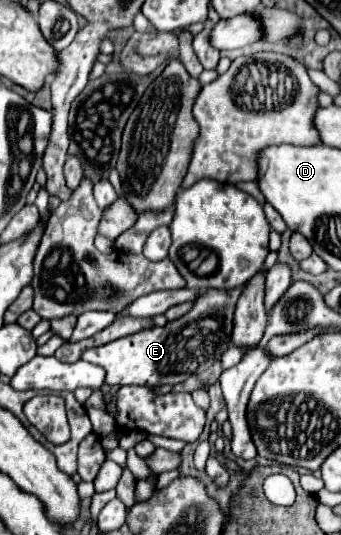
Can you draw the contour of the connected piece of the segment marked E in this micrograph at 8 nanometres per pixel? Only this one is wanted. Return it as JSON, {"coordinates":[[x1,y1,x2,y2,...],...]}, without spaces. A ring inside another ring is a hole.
{"coordinates":[[236,287,232,291,204,289,202,293,198,293,196,301,192,301,192,309,184,317,168,321,164,327,150,327,140,333,116,339,108,345,88,349,82,353,82,359,104,367,108,385,158,387,186,381,190,375,196,375,204,367,204,363,206,369,210,369,228,349,234,327,234,307,240,293,242,287]]}

